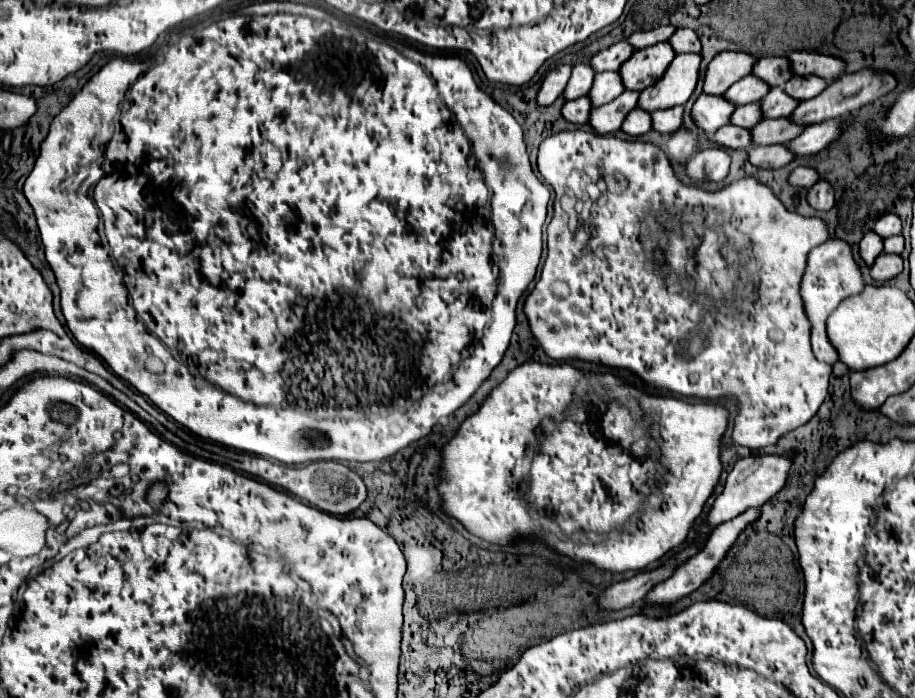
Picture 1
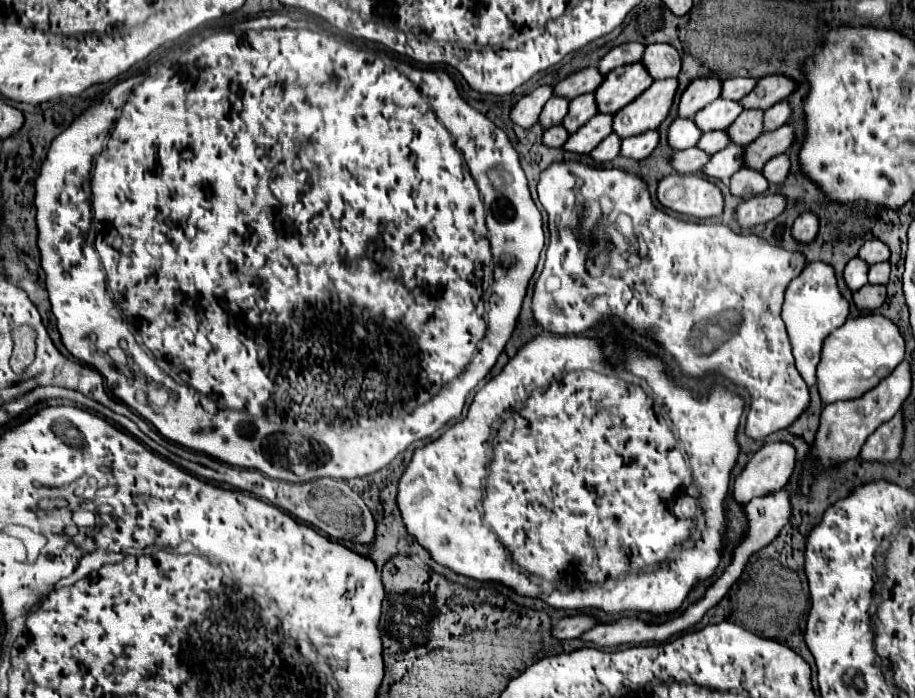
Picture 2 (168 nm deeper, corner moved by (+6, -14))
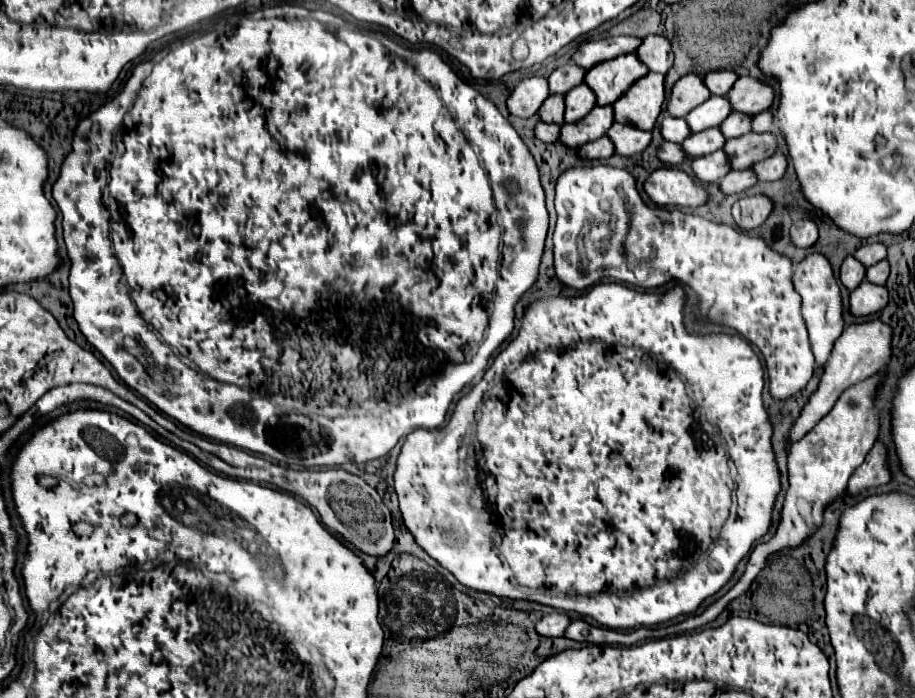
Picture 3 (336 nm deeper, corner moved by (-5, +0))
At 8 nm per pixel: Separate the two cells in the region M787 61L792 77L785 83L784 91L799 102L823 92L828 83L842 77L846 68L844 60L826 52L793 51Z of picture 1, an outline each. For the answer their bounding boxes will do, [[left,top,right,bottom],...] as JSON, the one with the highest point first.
[[787,51,846,83],[784,75,828,100]]

